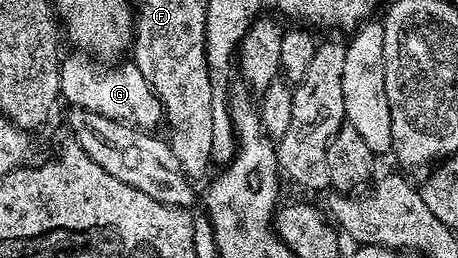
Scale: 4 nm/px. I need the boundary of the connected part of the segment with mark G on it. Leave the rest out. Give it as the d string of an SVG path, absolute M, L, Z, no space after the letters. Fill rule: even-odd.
M77 53L81 55L73 55L70 59L62 58L61 64L61 99L74 108L81 108L95 114L102 114L103 117L113 118L117 122L123 122L131 127L145 132L152 132L155 127L163 123L163 108L161 102L157 100L157 94L149 88L149 82L143 77L143 73L139 73L139 69L132 65L126 67L113 67L117 65L109 65L106 71L97 71L98 64L94 62L88 54Z

